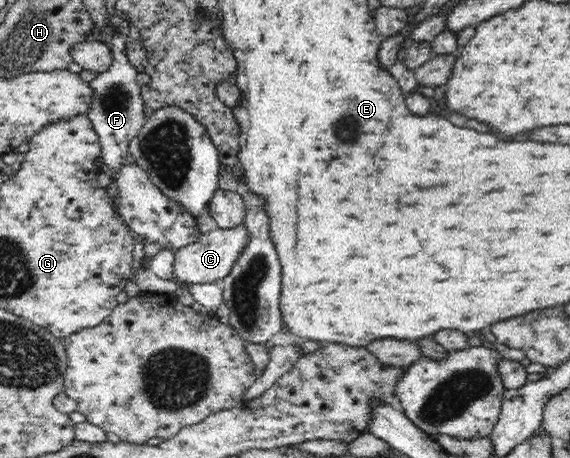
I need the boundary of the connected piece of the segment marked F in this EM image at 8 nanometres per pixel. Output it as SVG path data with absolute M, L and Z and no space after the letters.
M126 32L112 35L111 47L113 60L110 67L90 81L89 88L93 91L93 100L86 109L86 116L91 121L101 145L101 155L112 175L124 165L124 159L129 154L130 140L138 135L142 129L146 115L144 115L142 86L138 85L139 71L127 60L125 56L125 43L128 42Z

